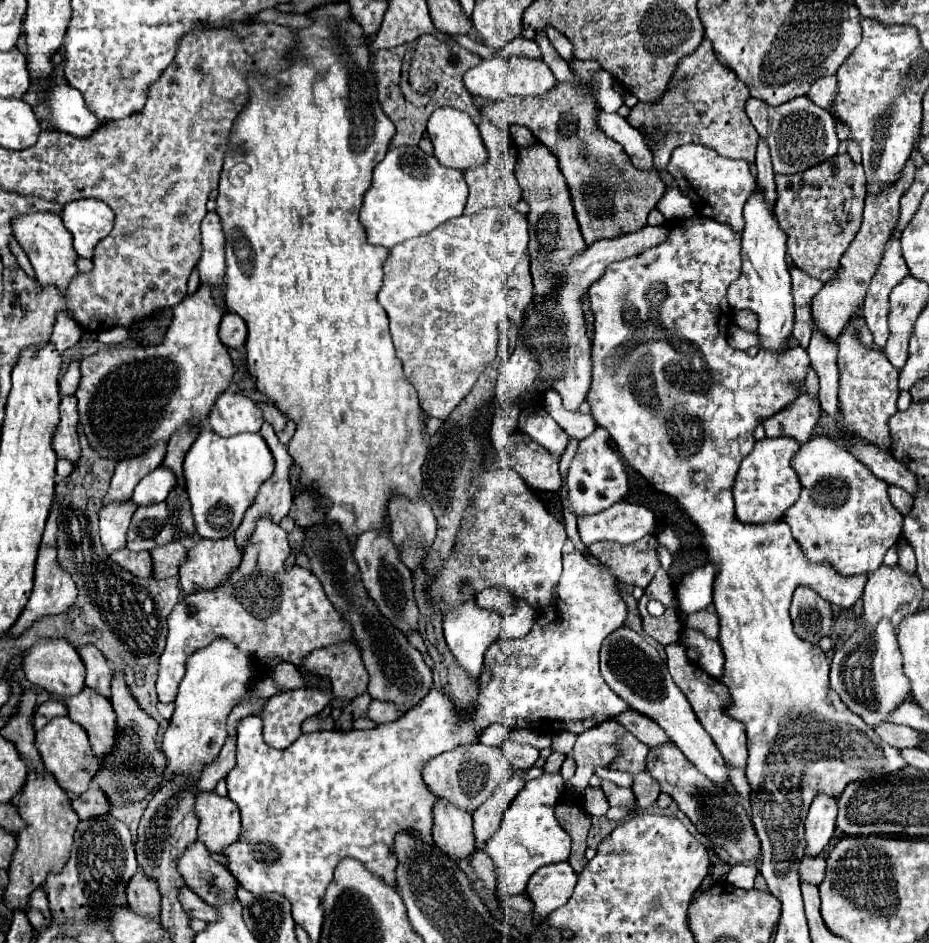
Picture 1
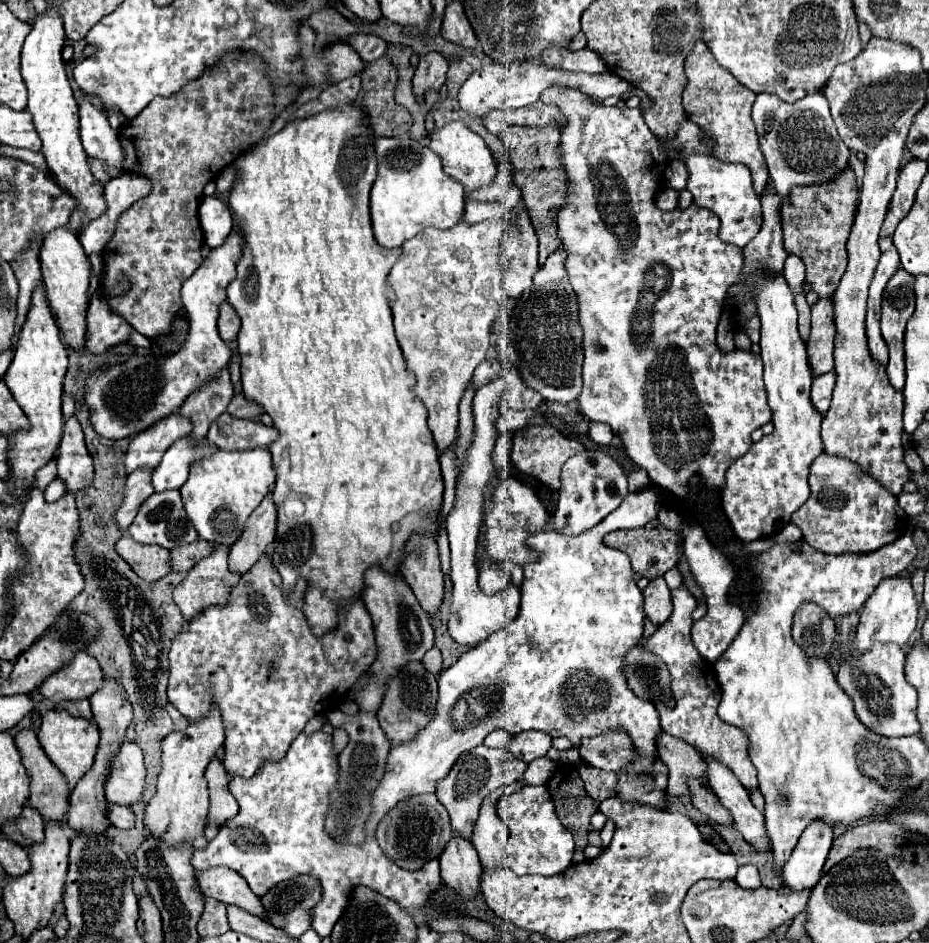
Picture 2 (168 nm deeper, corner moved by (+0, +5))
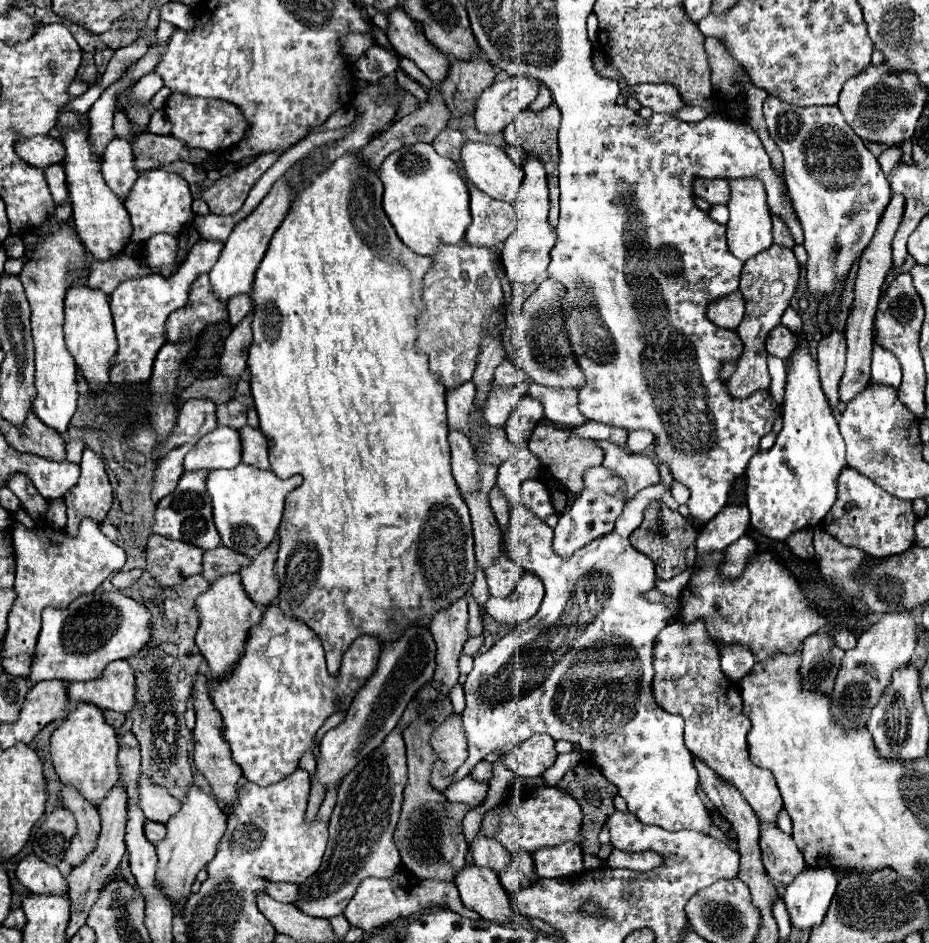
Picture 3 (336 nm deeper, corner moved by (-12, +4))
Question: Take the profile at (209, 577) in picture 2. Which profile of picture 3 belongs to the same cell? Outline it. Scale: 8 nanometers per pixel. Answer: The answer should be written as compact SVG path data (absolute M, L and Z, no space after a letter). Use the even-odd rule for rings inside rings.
M229 574L215 580L211 588L195 600L195 604L201 616L195 642L207 660L211 676L215 676L215 680L223 680L223 676L227 676L227 672L235 668L235 660L243 656L243 644L247 642L253 624L259 624L259 620L263 618L263 608L253 604L253 600L245 594L239 574Z

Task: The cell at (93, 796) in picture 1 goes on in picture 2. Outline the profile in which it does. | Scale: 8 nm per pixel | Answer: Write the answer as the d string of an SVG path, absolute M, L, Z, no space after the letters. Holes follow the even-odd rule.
M109 803L105 813L107 813L107 819L119 829L129 829L135 823L135 815L127 805L111 805Z

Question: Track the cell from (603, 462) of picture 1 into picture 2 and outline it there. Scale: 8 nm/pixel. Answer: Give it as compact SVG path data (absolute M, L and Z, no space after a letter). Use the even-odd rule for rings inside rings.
M585 449L567 459L563 465L559 503L551 519L551 527L565 535L577 535L597 525L603 517L617 509L627 493L627 475L623 473L621 465L601 449Z

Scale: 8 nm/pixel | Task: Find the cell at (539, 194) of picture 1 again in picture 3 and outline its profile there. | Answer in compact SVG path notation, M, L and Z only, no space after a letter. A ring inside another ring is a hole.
M555 104L545 108L543 112L531 112L523 110L513 124L507 126L505 130L505 140L513 146L519 146L527 152L533 152L547 170L547 180L549 180L549 194L551 194L551 210L549 210L549 222L551 226L557 226L557 216L559 216L559 186L557 186L557 158L559 158L559 148L557 148L557 128L559 128L561 112Z

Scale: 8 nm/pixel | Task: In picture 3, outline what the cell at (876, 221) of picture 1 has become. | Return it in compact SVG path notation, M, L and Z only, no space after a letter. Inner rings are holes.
M831 330L831 334L823 336L823 340L819 342L817 362L819 362L819 378L827 402L833 408L833 412L839 412L839 404L841 404L839 382L845 368L845 334Z

